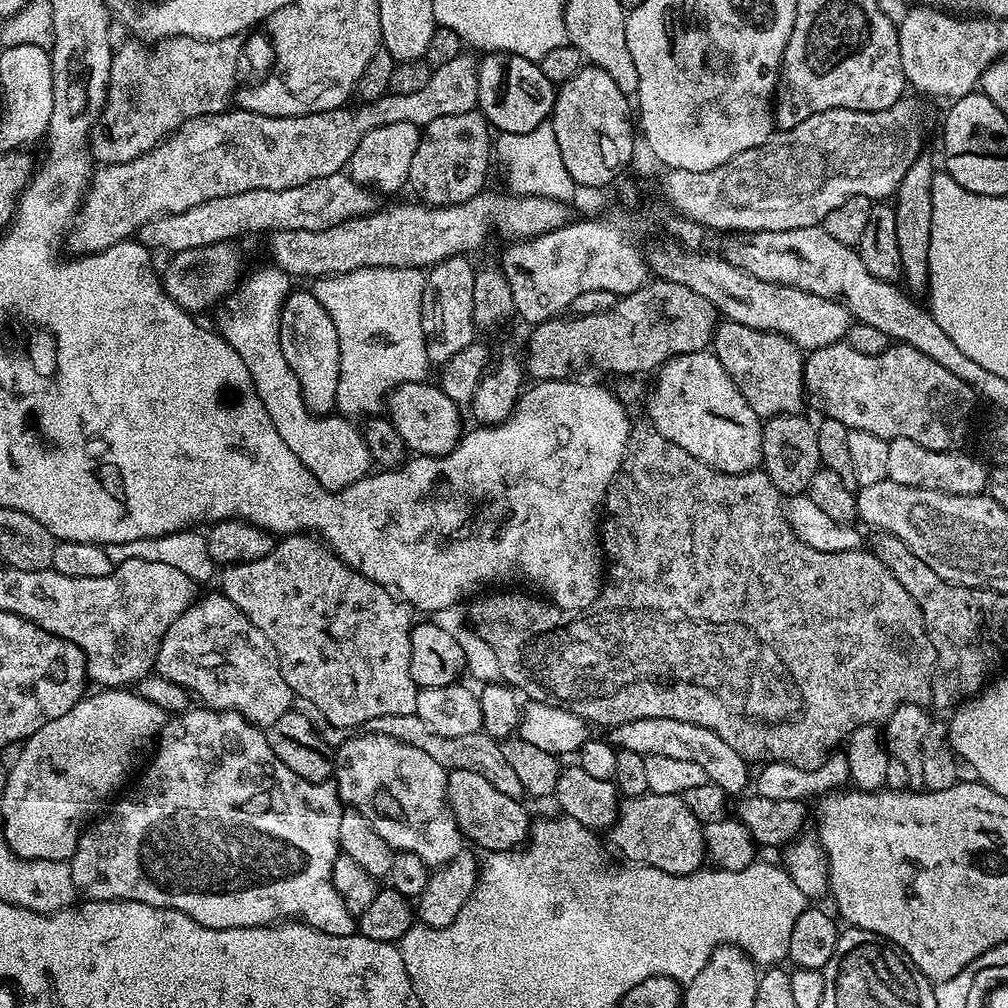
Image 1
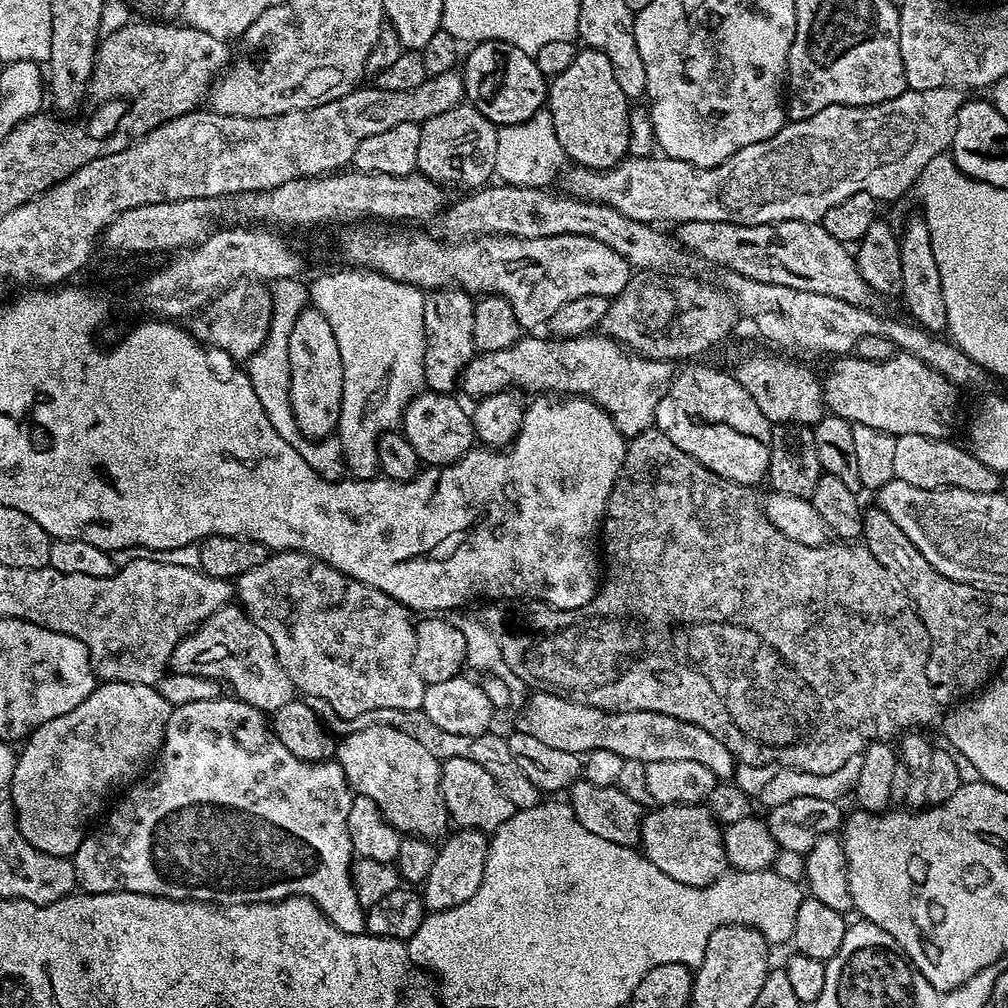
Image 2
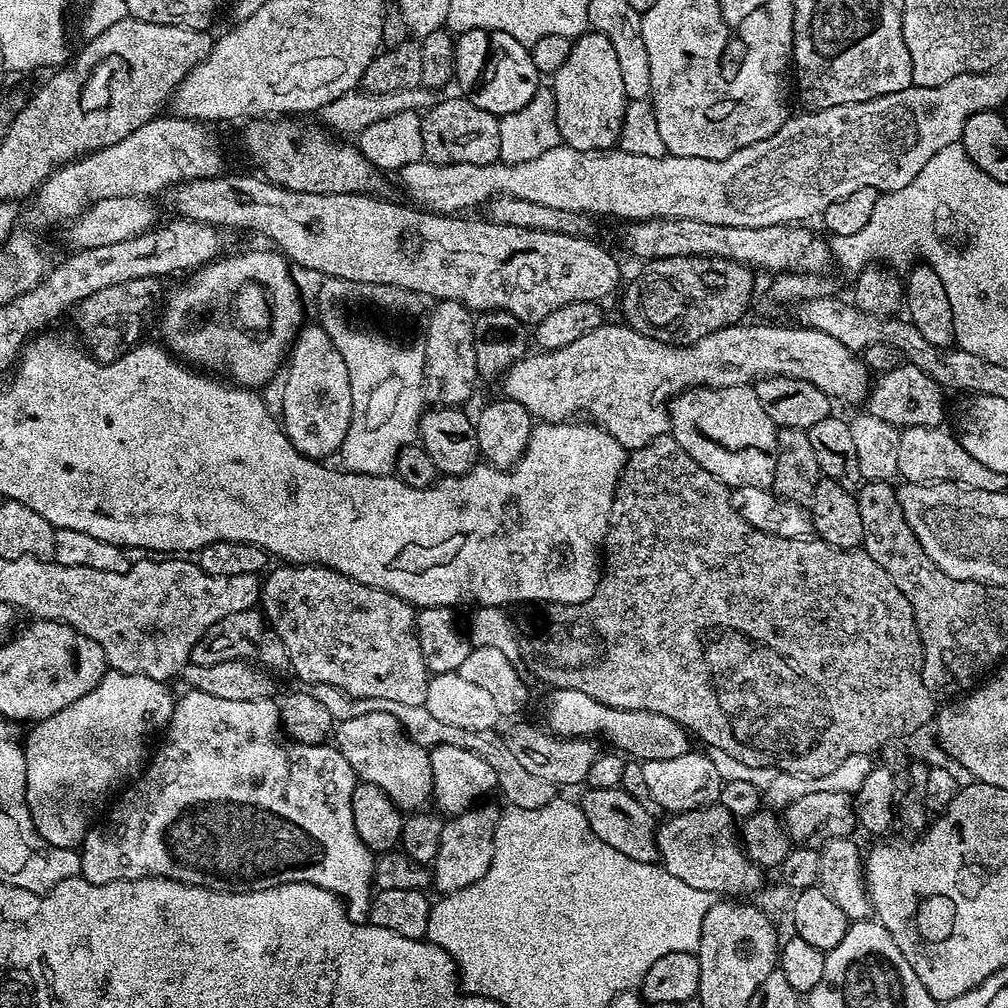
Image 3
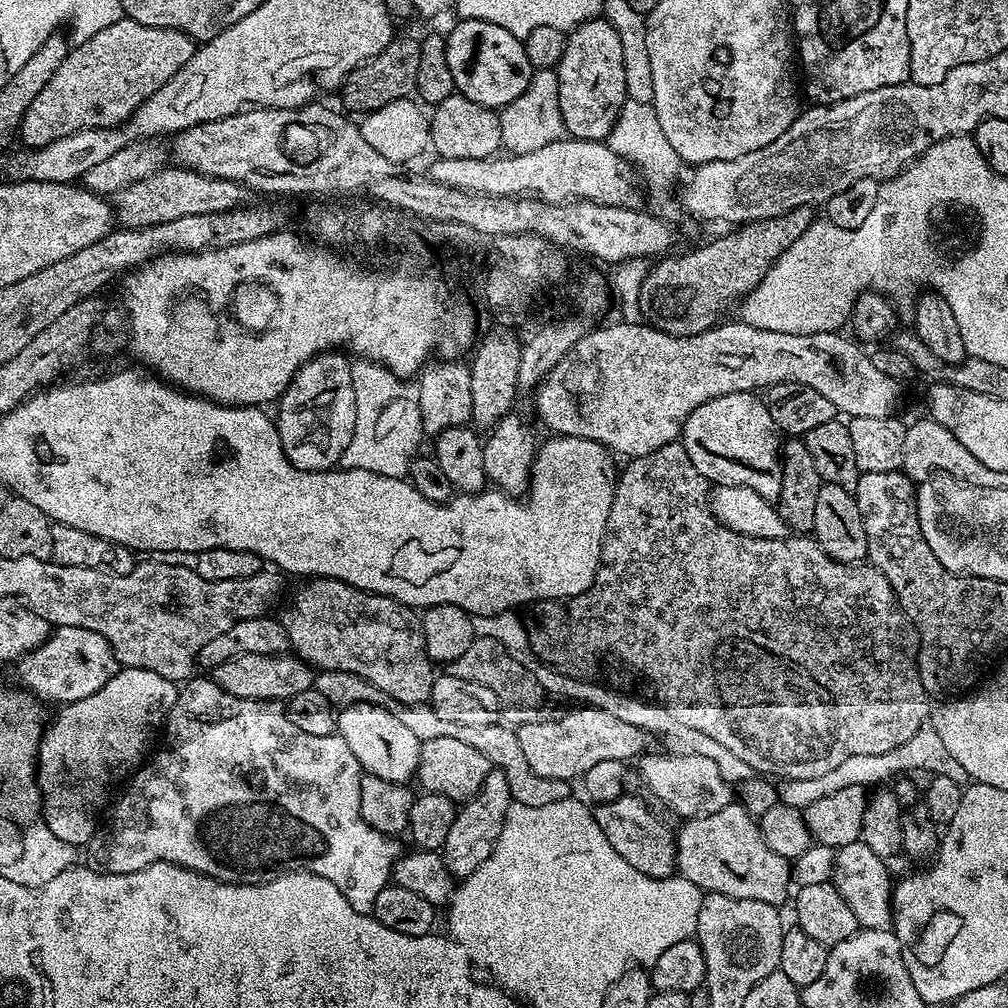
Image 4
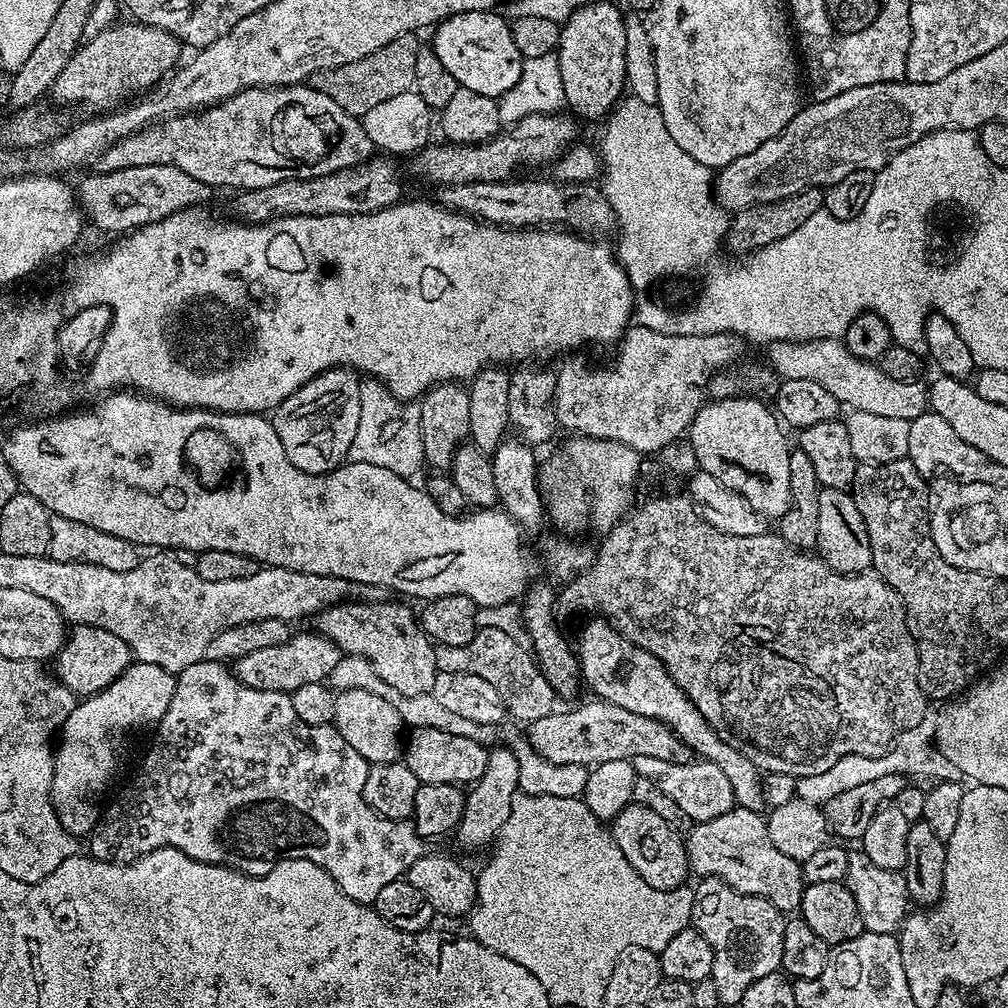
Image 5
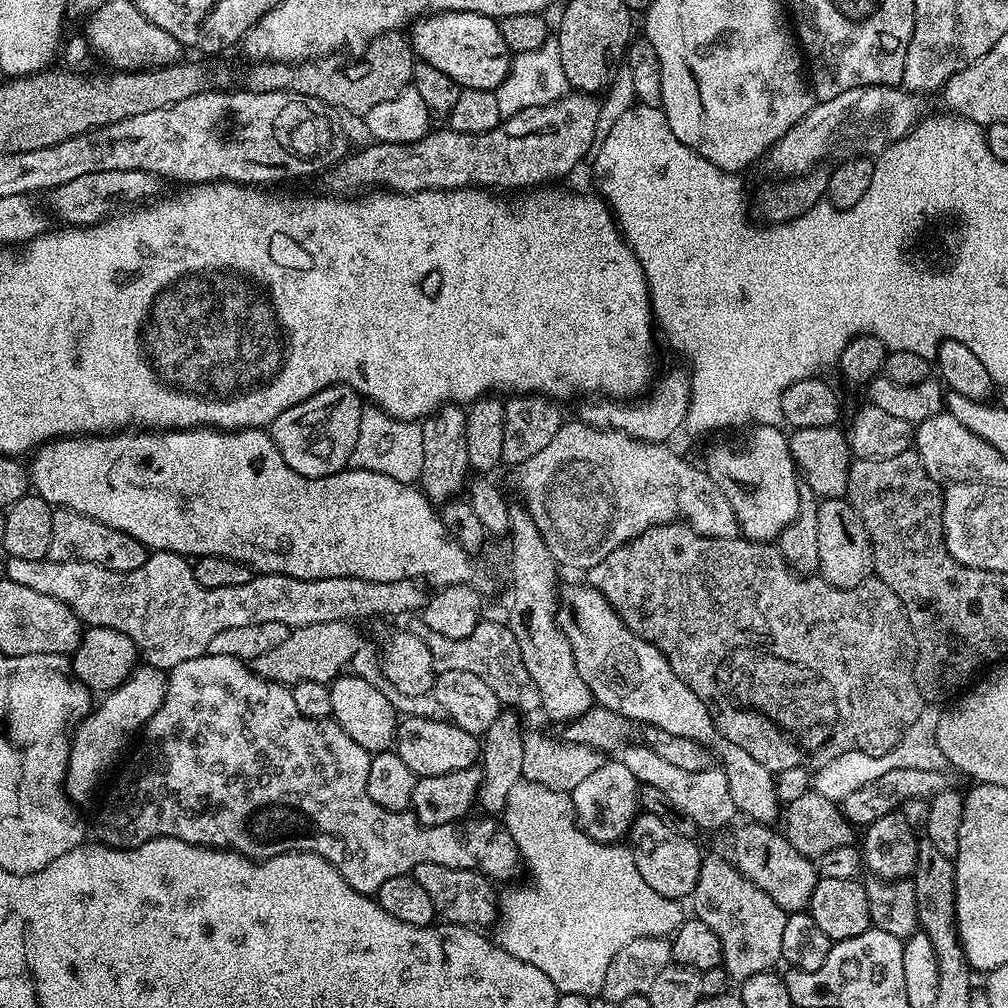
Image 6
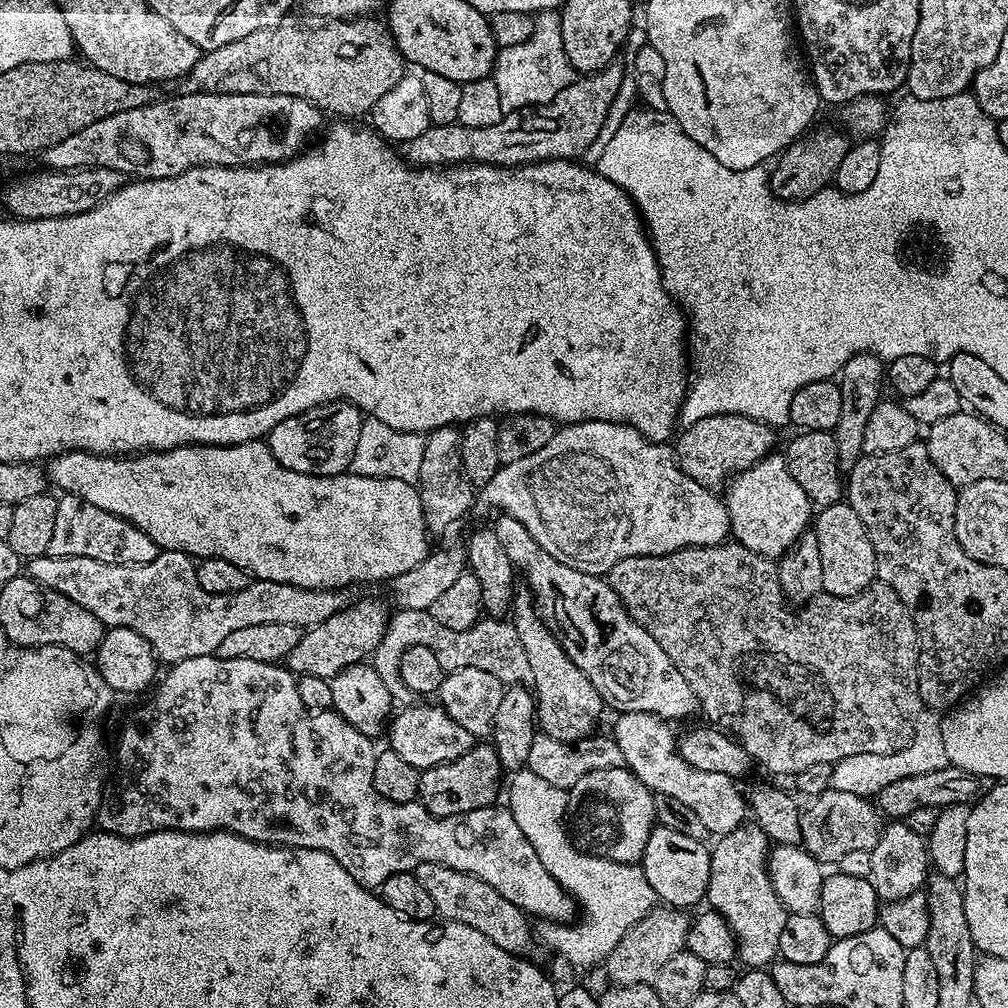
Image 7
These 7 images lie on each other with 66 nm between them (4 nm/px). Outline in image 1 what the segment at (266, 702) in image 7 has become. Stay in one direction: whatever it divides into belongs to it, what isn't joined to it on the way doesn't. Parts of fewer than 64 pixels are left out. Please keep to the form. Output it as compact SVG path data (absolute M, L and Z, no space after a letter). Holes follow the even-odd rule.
M192 706L186 712L175 713L160 732L155 752L152 765L145 770L136 789L129 796L121 795L121 800L117 799L107 809L108 816L101 815L80 835L70 863L74 886L81 897L90 900L133 900L159 908L176 908L207 928L257 928L277 922L303 922L314 930L322 930L322 934L357 935L357 921L350 910L346 910L346 902L342 902L332 881L332 867L336 857L341 855L338 822L342 822L342 814L346 810L335 783L315 784L294 774L294 770L290 770L290 766L274 754L267 735L257 725L237 712L215 712L213 708L203 706Z

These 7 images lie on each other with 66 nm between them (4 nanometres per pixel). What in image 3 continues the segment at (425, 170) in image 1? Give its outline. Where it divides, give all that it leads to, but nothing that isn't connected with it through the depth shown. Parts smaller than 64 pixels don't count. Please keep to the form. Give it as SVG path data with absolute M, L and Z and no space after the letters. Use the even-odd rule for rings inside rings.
M455 94L449 100L437 99L432 107L422 116L422 146L424 159L431 164L494 164L500 160L500 121L497 116L486 110L478 110L474 102L470 102L463 95Z

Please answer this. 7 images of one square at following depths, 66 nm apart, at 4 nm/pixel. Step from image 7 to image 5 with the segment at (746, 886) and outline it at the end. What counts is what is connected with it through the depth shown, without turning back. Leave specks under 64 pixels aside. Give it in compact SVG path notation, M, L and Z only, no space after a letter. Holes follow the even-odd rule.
M705 876L699 881L700 885L695 885L692 894L692 918L691 927L702 934L702 938L706 938L706 942L710 942L710 950L712 951L712 974L716 986L718 986L718 998L721 1005L738 1006L742 1002L742 994L754 982L758 982L758 978L766 978L766 974L781 971L780 963L782 962L782 934L784 933L784 925L786 923L785 913L779 912L766 898L754 897L750 894L739 893L738 890L732 889L726 882L714 876Z

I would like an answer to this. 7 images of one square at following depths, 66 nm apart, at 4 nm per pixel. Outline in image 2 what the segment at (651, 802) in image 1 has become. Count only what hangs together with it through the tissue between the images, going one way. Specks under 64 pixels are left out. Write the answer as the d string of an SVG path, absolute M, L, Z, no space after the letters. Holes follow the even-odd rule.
M662 804L643 815L640 825L642 854L664 874L686 886L710 885L723 876L729 863L723 829L709 808L702 804Z

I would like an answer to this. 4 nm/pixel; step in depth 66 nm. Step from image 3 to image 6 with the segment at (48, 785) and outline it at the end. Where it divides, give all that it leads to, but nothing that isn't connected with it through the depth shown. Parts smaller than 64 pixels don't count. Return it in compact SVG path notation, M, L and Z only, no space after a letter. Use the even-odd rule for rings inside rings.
M139 667L127 683L103 697L104 704L97 703L92 711L76 725L72 733L72 749L68 755L68 774L65 791L72 803L83 806L100 784L100 775L119 758L132 735L139 733L148 719L162 706L168 677L159 668Z

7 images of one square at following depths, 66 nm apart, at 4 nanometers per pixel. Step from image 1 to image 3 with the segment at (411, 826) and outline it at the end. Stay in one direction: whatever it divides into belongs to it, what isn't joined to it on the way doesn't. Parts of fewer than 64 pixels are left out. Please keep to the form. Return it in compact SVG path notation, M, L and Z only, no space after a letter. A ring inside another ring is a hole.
M379 710L373 712L360 712L357 716L352 716L349 720L344 720L335 725L334 744L350 762L350 766L356 772L357 781L373 784L391 797L399 807L408 814L423 809L424 804L433 799L432 795L432 771L430 770L429 749L418 746L404 733L404 727L390 714Z

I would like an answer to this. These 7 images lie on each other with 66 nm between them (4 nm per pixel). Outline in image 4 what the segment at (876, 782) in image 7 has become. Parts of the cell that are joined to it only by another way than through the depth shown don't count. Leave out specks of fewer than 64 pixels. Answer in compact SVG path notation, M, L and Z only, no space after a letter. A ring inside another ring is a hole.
M939 740L932 743L932 756L928 756L928 748L924 748L924 744L916 744L916 756L886 756L884 754L856 754L841 765L834 767L827 774L819 775L818 778L812 779L787 779L779 787L779 799L781 803L790 805L792 808L801 810L813 804L827 794L834 794L837 790L846 789L848 786L862 785L864 787L872 786L872 783L884 780L890 776L897 777L902 770L920 770L934 773L935 775L948 777L958 782L962 786L967 785L971 781L965 769L954 758L950 757L948 751L942 747Z

